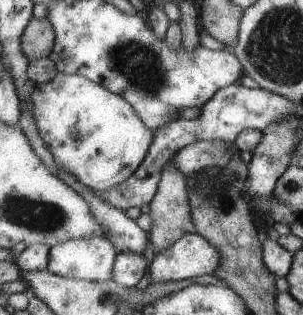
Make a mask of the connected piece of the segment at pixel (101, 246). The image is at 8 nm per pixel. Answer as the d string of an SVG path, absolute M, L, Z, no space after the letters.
M92 234L89 239L69 239L49 246L47 271L58 277L82 281L110 281L117 251L108 239Z

